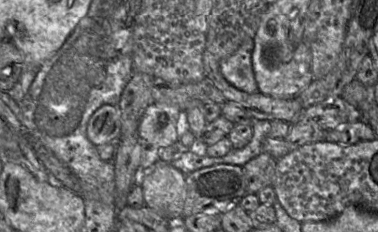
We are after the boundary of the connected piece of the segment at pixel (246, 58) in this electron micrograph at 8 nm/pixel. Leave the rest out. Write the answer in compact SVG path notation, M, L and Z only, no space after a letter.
M249 38L231 56L219 63L224 78L237 89L249 94L259 92L252 67L253 48L253 39Z

